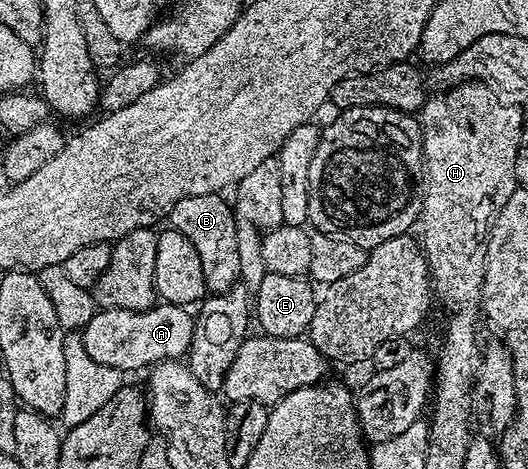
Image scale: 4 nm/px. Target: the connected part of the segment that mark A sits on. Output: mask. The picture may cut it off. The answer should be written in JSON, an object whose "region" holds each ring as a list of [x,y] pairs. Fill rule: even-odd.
{"region":[[[156,302],[149,310],[140,312],[98,309],[82,328],[81,335],[85,350],[93,362],[101,362],[101,366],[113,366],[124,374],[131,374],[138,368],[147,370],[164,360],[186,357],[191,350],[194,329],[194,315],[184,305]]]}

